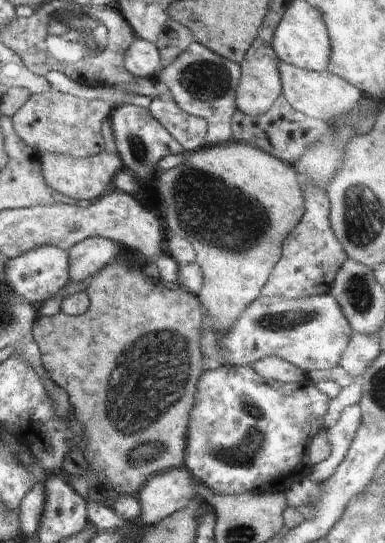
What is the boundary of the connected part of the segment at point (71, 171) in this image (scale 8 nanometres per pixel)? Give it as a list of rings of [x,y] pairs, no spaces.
[[[109,118],[103,121],[102,135],[104,138],[104,149],[103,152],[96,155],[77,158],[73,155],[59,153],[41,154],[41,174],[44,176],[44,182],[47,183],[47,186],[50,186],[57,194],[65,195],[77,202],[81,199],[87,199],[91,202],[104,195],[105,190],[109,188],[109,184],[113,182],[113,176],[116,176],[124,168],[124,164],[115,146]]]

